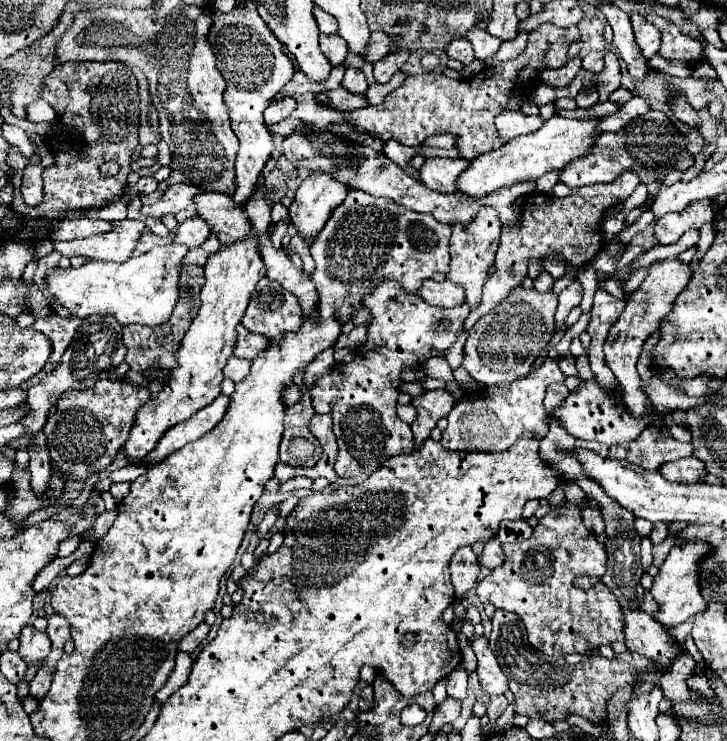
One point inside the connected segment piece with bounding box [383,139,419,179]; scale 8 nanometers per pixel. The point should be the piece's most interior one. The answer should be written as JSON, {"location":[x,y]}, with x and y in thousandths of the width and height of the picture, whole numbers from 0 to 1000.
{"location":[541,202]}

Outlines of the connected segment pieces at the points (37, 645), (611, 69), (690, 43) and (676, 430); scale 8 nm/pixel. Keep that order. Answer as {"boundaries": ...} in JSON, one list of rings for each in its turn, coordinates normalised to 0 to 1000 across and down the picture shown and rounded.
{"boundaries":[[[[34,843],[29,849],[26,857],[26,884],[37,892],[37,895],[48,895],[56,889],[65,889],[67,879],[70,879],[70,865],[65,860],[65,854],[51,852],[45,843]]],[[[836,70],[831,77],[829,94],[823,100],[820,117],[824,126],[824,139],[838,135],[839,127],[854,116],[856,100],[853,97],[853,84],[849,76]]],[[[890,20],[890,28],[901,31],[901,36],[906,36],[909,42],[909,66],[906,72],[915,80],[934,80],[934,82],[959,82],[967,72],[967,61],[956,53],[945,53],[945,47],[939,47],[923,28],[906,26],[904,20]]],[[[924,559],[915,560],[915,563],[912,563],[912,567],[916,571],[916,574],[920,576],[923,587],[930,594],[937,596],[950,596],[952,594],[950,584],[948,584],[946,580],[937,578],[931,572],[928,572],[926,568]]]]}

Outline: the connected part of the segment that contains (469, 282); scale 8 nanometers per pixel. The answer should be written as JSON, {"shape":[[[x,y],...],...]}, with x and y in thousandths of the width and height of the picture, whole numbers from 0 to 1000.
{"shape":[[[664,279],[648,301],[626,301],[623,304],[623,317],[618,328],[618,341],[620,341],[620,355],[618,355],[618,368],[615,377],[623,379],[626,385],[637,387],[640,393],[640,406],[653,414],[659,412],[662,404],[662,390],[664,382],[670,379],[673,360],[681,355],[681,339],[686,333],[686,317],[689,317],[689,298],[686,290],[678,279]]]}

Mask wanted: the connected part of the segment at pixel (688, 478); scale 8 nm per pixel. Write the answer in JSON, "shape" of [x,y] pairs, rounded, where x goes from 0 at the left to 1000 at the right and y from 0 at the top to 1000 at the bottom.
{"shape":[[[939,617],[931,622],[912,625],[906,630],[906,638],[926,652],[964,652],[967,644],[972,641],[967,625],[956,617]]]}

